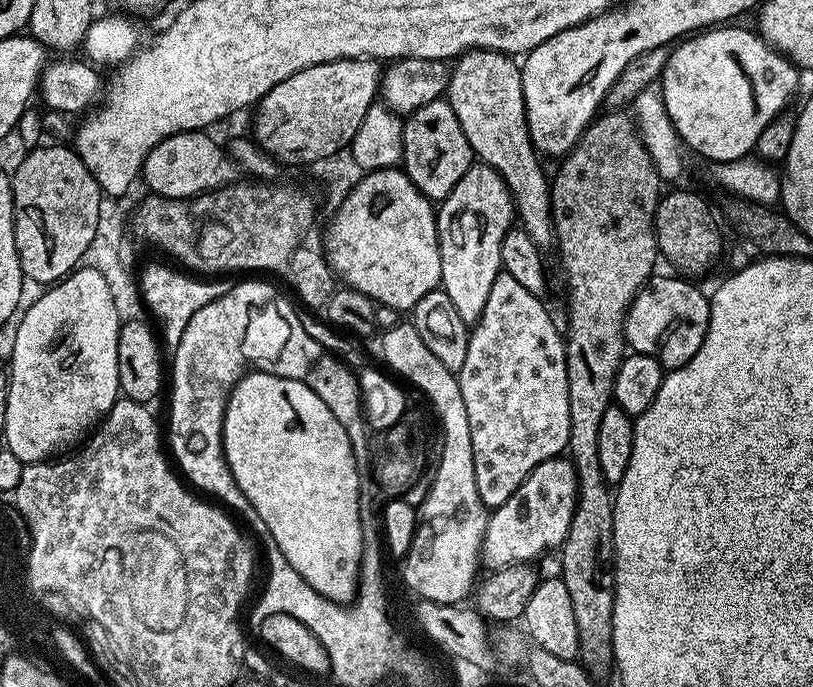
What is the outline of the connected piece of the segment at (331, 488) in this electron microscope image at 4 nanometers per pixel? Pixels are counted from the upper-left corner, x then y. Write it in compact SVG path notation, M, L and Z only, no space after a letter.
M249 372L247 376L239 377L232 388L228 405L224 411L224 457L232 471L238 490L242 490L242 494L246 494L251 506L254 506L254 510L265 522L267 529L270 530L270 534L277 542L278 550L285 555L286 562L318 594L324 595L326 599L332 599L334 603L347 605L357 595L357 585L360 582L360 561L364 559L364 535L360 521L360 465L342 422L338 422L338 418L334 418L334 414L330 414L326 402L322 402L322 398L318 398L318 394L314 394L314 390L310 390L310 386L304 380L282 378L265 372Z

